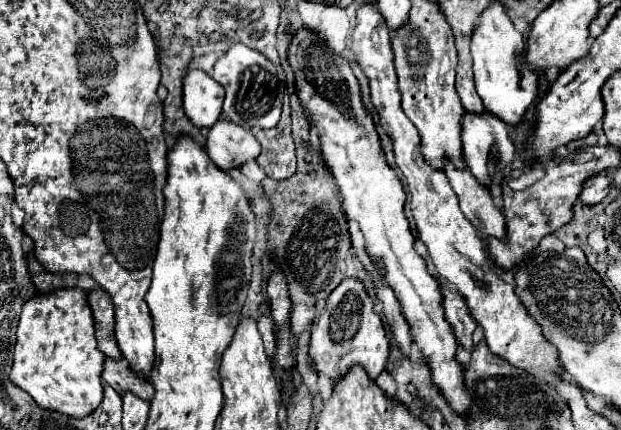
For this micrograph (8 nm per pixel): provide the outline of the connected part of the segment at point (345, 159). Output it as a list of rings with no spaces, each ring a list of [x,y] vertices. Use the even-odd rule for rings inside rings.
[[[307,26],[299,28],[293,34],[287,56],[295,72],[297,96],[301,100],[305,116],[319,130],[321,154],[323,154],[327,168],[335,176],[335,182],[343,196],[343,208],[351,220],[359,222],[359,228],[365,236],[365,250],[379,264],[377,266],[373,262],[371,278],[375,284],[377,300],[383,304],[383,314],[387,322],[391,324],[391,330],[399,342],[399,348],[405,354],[409,354],[411,342],[415,342],[431,366],[433,382],[439,386],[441,394],[445,394],[451,408],[459,414],[467,414],[467,406],[471,398],[463,386],[461,364],[455,360],[457,340],[449,322],[443,316],[439,284],[427,272],[425,260],[413,248],[415,238],[403,214],[403,204],[405,204],[403,186],[399,182],[397,172],[385,160],[373,116],[361,100],[359,82],[347,58],[337,56]],[[383,270],[385,270],[387,282],[383,278]],[[399,302],[403,306],[403,312],[401,312]],[[409,326],[413,332],[413,338],[411,338]]]

